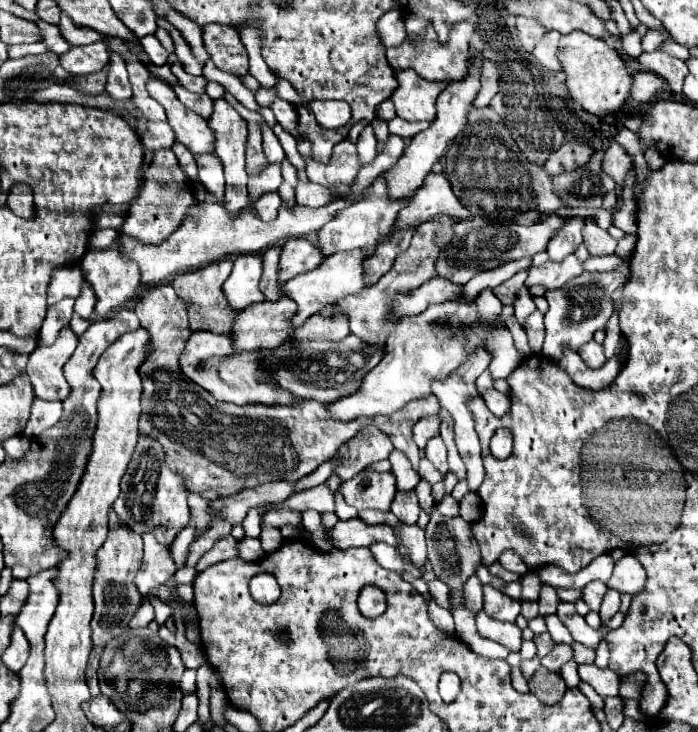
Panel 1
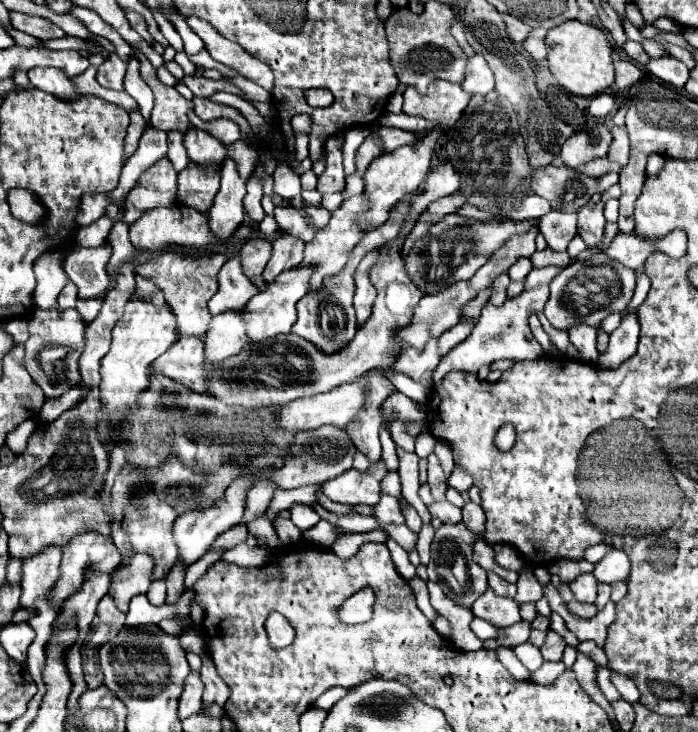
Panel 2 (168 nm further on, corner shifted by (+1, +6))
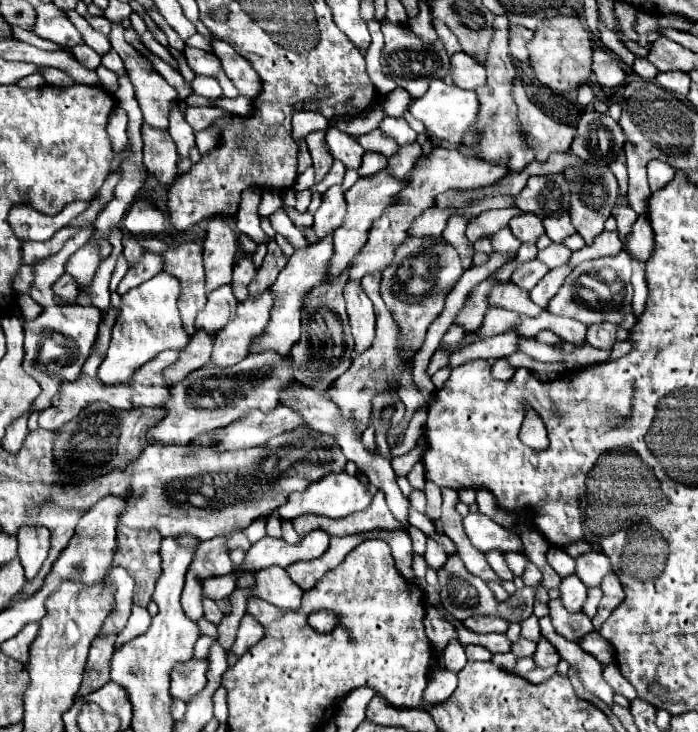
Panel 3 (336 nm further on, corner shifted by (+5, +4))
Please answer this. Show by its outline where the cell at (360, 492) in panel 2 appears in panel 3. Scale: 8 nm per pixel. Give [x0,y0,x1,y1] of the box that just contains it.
[279,472,377,520]

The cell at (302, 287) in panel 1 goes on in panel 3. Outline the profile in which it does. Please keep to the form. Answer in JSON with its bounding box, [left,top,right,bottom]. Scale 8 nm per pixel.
[209,290,273,368]

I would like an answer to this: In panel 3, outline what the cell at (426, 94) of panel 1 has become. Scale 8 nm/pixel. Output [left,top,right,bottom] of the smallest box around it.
[409,80,479,146]

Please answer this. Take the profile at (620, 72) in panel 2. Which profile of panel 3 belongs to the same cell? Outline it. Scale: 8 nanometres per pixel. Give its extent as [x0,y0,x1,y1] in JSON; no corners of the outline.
[591,48,625,88]

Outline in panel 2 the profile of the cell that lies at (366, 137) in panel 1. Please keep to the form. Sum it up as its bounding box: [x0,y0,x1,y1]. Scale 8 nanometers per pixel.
[345,174,365,196]

